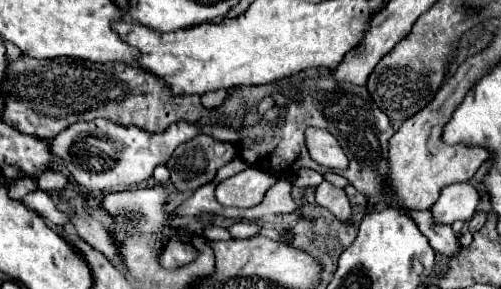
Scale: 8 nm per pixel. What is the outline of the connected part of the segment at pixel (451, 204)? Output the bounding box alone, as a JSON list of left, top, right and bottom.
[431,183,479,225]

